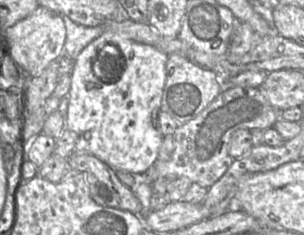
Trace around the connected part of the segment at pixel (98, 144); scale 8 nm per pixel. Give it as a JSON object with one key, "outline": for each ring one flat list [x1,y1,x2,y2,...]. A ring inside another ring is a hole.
{"outline":[[106,30,80,52,71,72,66,120,66,128,77,134,76,152,94,155,115,171,140,174,151,167,158,158,164,138,159,129,158,114,166,82,168,57,154,46,123,38,110,30]]}

